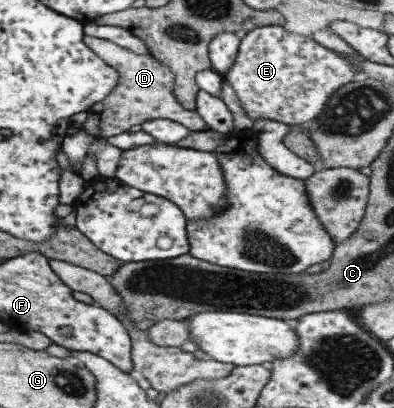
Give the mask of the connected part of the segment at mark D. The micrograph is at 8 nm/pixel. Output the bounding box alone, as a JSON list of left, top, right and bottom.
[66,35,206,137]

